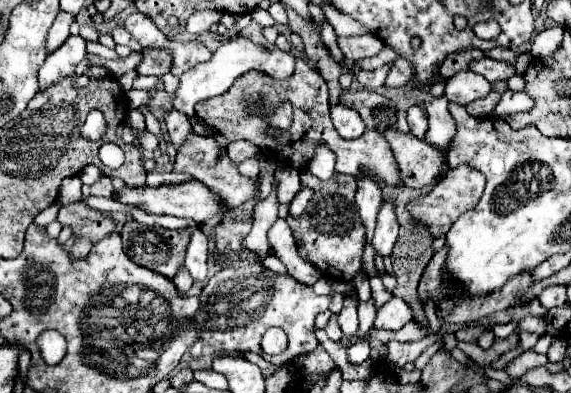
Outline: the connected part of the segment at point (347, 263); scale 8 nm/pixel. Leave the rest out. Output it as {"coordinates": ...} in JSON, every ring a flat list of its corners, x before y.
{"coordinates":[[304,170,300,172,300,180,302,186,306,182,306,188,314,190,314,196,300,218,292,218,292,216,286,218,286,222,290,224,296,236,298,252,304,260,314,264,328,278,350,282,354,274,360,270,364,244,366,244,366,228,362,226,358,206,354,202,354,192,356,192,354,176,334,174,330,180,322,182,314,178,308,170]]}

